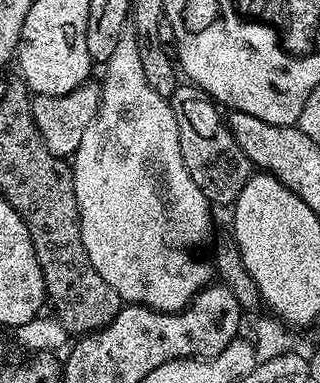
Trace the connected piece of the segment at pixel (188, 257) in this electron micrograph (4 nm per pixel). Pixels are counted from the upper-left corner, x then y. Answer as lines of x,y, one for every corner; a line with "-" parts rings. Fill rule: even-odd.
124,34
121,42
117,42
117,46
113,49
110,58
107,59
102,72
99,113
97,118
93,118
89,130
85,130
85,134
81,137
81,146
77,146
73,157
81,242
85,242
85,254
89,254
89,262
93,262
93,270
97,270
97,274
101,274
101,278
105,278
105,282
109,282
109,286
113,286
113,290
117,290
120,301
127,304
140,304
158,312
180,312
190,304
192,298
200,290
207,287
213,276
212,265
208,261
206,264
195,253
207,239
207,243
212,239
211,211
213,211
213,205
205,198
205,194
201,194
201,186
197,186
197,182
193,182
189,170
185,170
185,158
181,158
181,138
179,137
177,118
173,114
168,97
157,94
157,90
153,90
153,86
149,86
149,82
145,79
145,69
141,66
141,54
137,51
134,35

